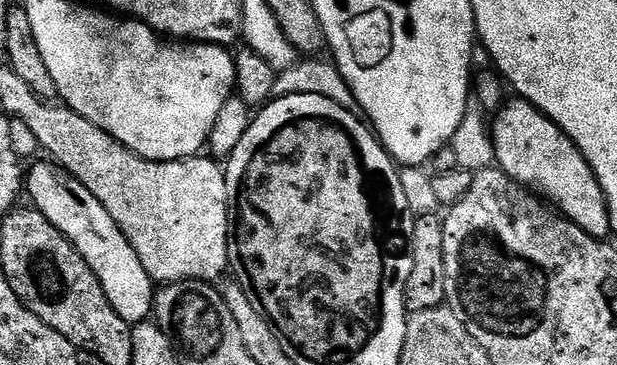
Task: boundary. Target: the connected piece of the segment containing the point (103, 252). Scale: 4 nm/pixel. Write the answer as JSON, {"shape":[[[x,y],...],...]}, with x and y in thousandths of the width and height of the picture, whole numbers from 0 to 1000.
{"shape":[[[52,444],[41,479],[41,523],[57,553],[52,556],[55,575],[65,578],[122,674],[125,693],[131,693],[138,726],[144,726],[157,770],[164,770],[164,792],[170,792],[170,814],[177,836],[183,836],[190,868],[214,890],[243,877],[254,786],[241,748],[235,748],[229,704],[222,704],[190,605],[177,595],[170,562],[164,562],[164,551],[157,551],[131,496],[88,444],[63,444]]]}

